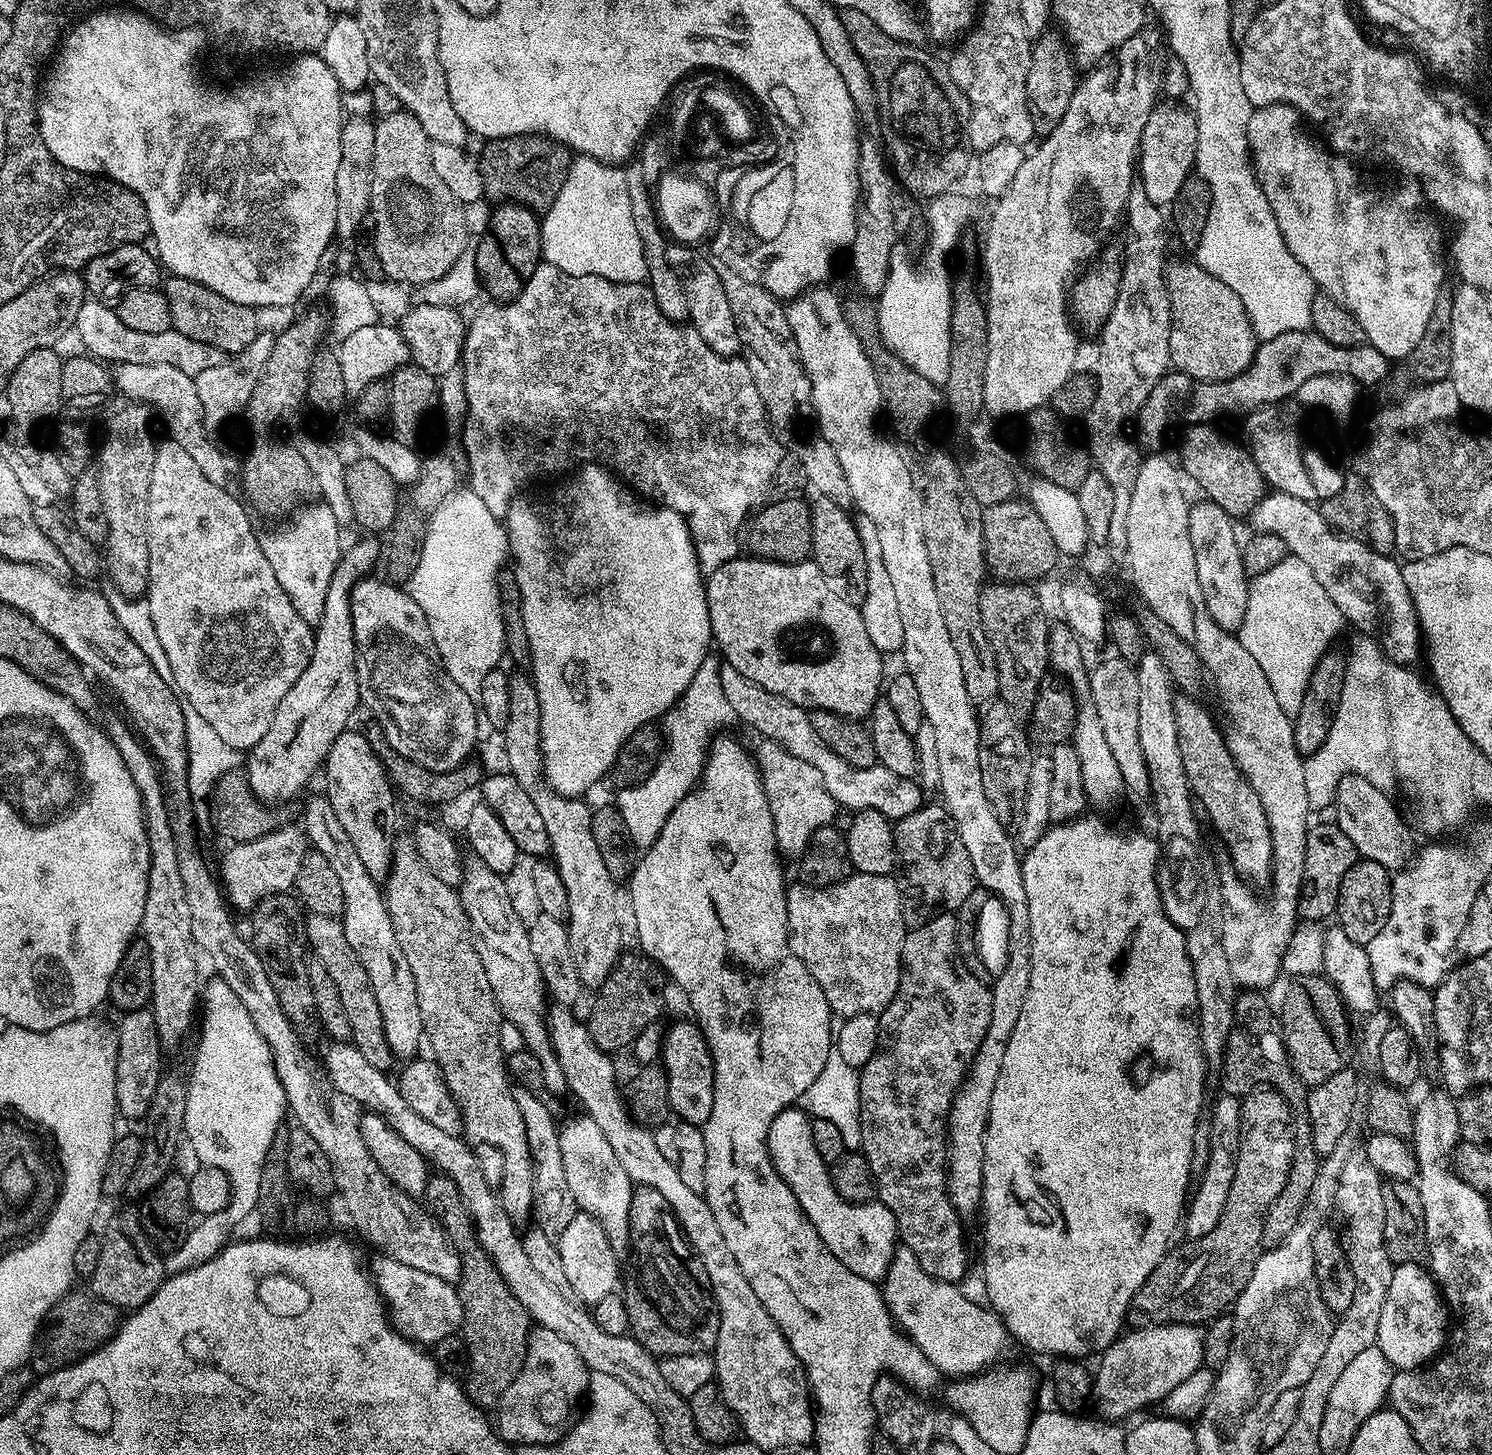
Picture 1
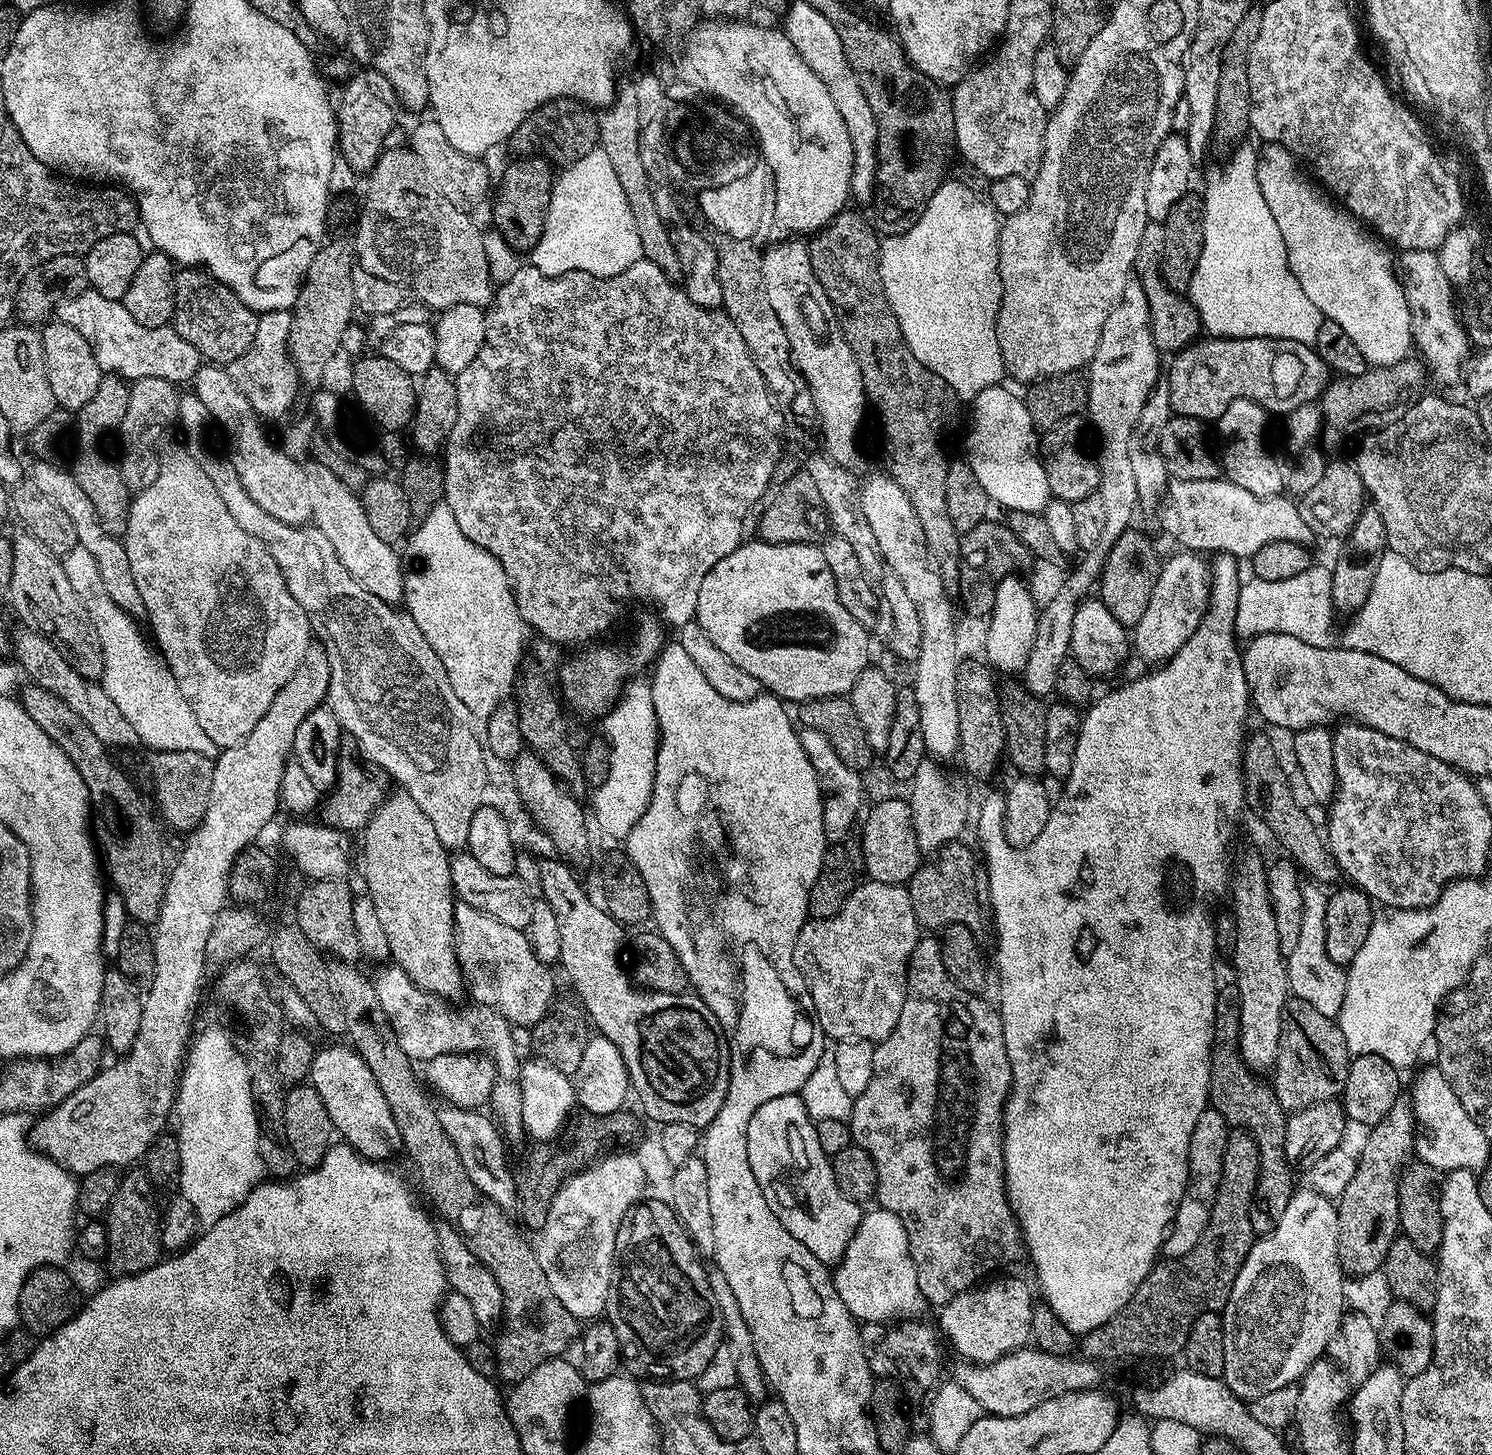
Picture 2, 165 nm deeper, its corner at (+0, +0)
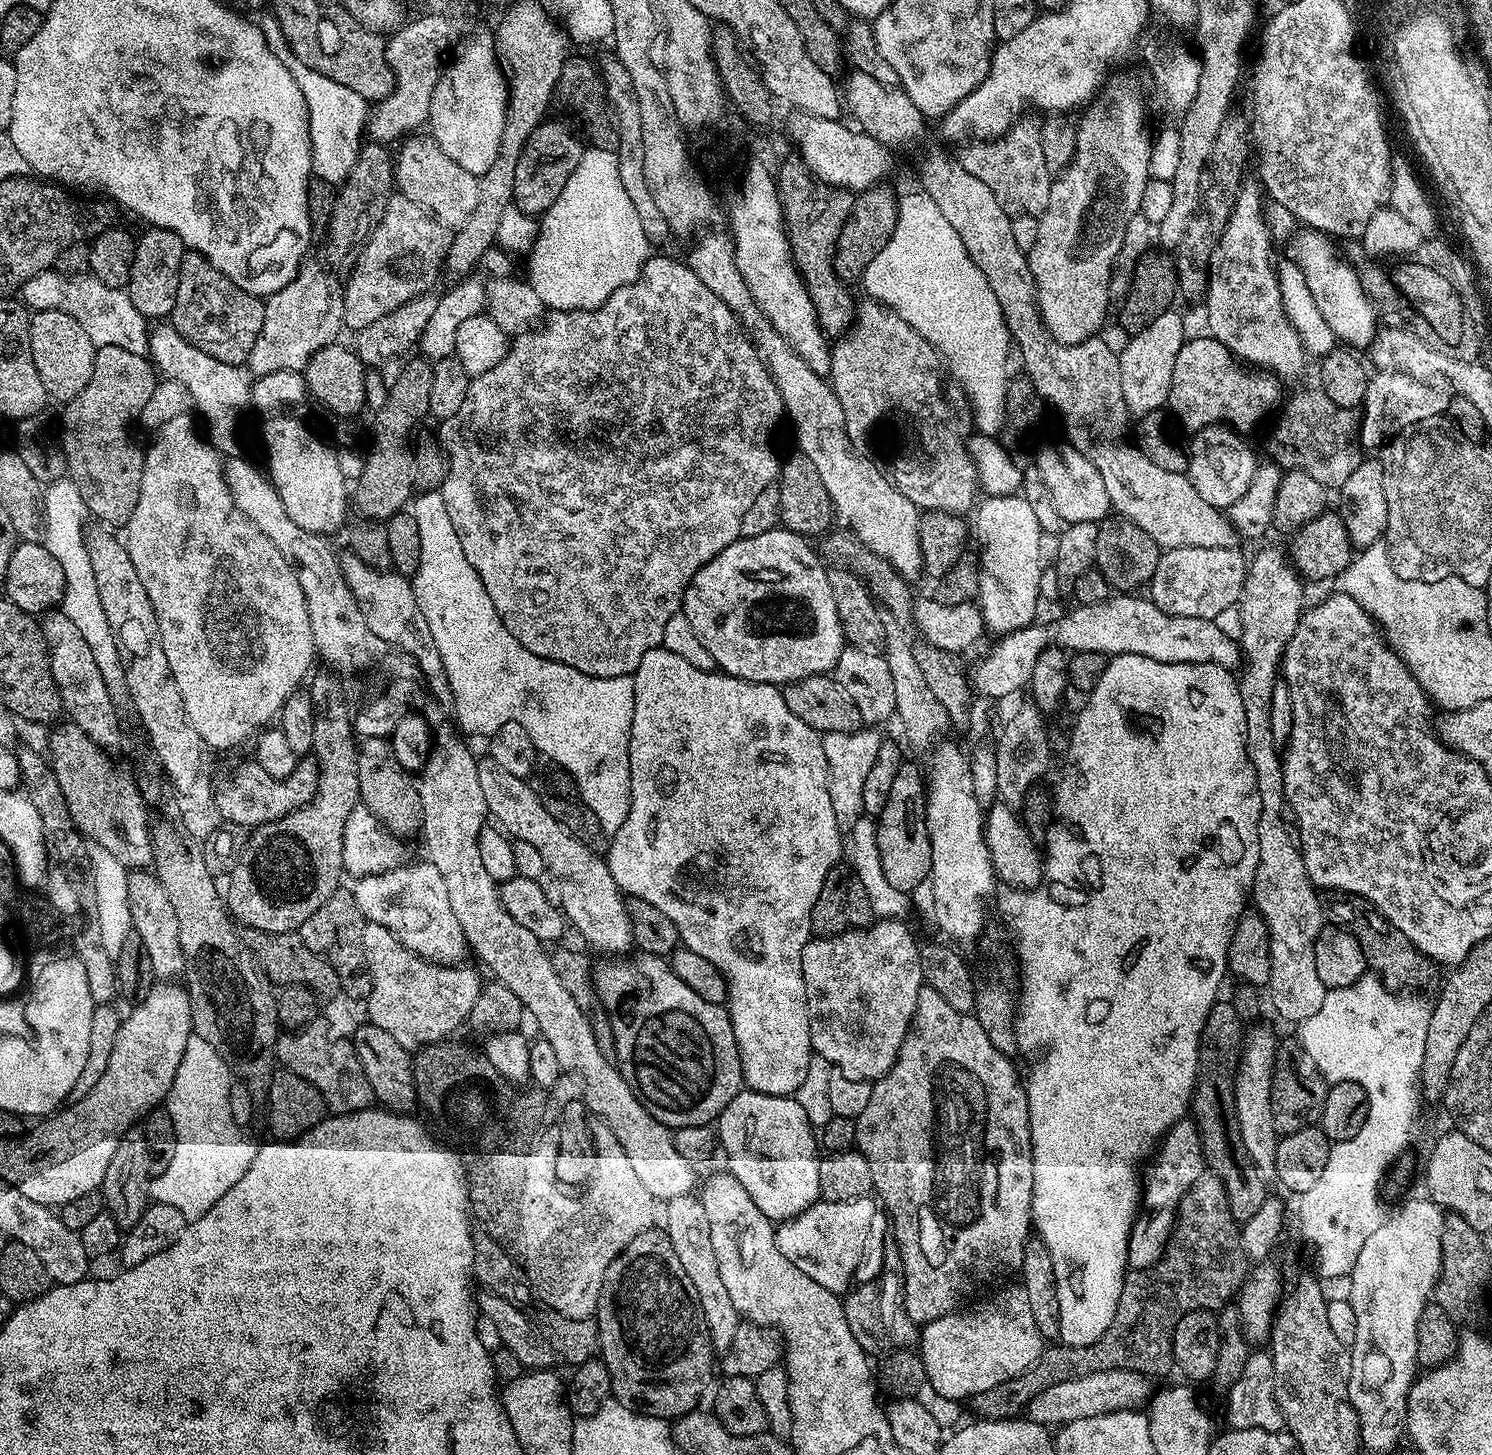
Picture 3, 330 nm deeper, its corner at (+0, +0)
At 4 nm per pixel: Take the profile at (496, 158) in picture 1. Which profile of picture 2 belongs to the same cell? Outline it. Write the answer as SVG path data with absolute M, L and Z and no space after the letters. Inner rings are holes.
M563 96L538 106L538 110L531 112L510 138L510 145L512 144L516 154L543 156L553 166L567 166L578 162L578 158L590 154L590 150L597 148L599 143L600 121L597 113L587 104L570 96Z

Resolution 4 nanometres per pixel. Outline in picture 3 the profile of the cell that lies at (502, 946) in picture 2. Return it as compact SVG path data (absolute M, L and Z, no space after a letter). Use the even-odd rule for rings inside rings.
M421 862L405 863L388 872L361 876L355 881L354 895L358 910L373 924L386 926L414 954L423 960L433 960L435 964L456 966L464 955L469 955L470 947L464 937L462 925L454 916L450 906L445 879L438 874L438 866Z

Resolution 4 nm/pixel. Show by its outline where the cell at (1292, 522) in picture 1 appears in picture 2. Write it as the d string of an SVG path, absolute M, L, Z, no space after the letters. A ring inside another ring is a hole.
M1223 478L1215 480L1172 480L1167 485L1168 497L1164 500L1164 509L1160 512L1160 524L1177 540L1179 547L1197 554L1215 554L1229 552L1237 558L1251 558L1255 552L1262 550L1266 542L1298 542L1311 545L1314 530L1304 521L1299 507L1283 495L1255 496L1250 490L1242 490L1242 486L1234 486Z

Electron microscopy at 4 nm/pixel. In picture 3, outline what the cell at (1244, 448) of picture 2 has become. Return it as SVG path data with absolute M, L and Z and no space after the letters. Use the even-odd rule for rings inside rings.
M1211 424L1205 428L1195 429L1192 445L1186 448L1188 458L1188 481L1198 490L1198 498L1202 502L1210 502L1210 506L1227 510L1231 508L1252 484L1256 473L1258 457L1248 449L1243 435L1237 434L1231 427Z

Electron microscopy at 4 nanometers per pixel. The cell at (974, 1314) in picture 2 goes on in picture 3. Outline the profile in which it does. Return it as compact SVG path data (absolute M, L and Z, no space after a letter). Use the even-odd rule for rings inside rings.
M1023 1286L1004 1288L1001 1292L994 1293L989 1300L967 1308L947 1312L942 1318L934 1318L934 1322L923 1325L918 1341L918 1351L930 1386L934 1386L946 1398L959 1402L982 1394L982 1390L994 1390L994 1386L1002 1386L1002 1382L1020 1376L1030 1365L1036 1363L1046 1347L1046 1341L1032 1317L1030 1302Z

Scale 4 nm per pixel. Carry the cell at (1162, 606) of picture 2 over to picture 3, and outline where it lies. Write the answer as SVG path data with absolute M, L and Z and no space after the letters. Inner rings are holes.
M1190 546L1189 548L1170 548L1161 555L1158 566L1150 581L1150 598L1166 614L1185 616L1186 618L1202 618L1215 620L1224 608L1233 607L1240 599L1240 591L1244 588L1246 575L1246 556L1239 552L1239 547L1207 548L1206 546Z

